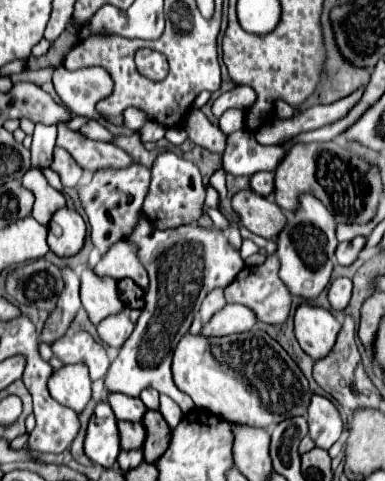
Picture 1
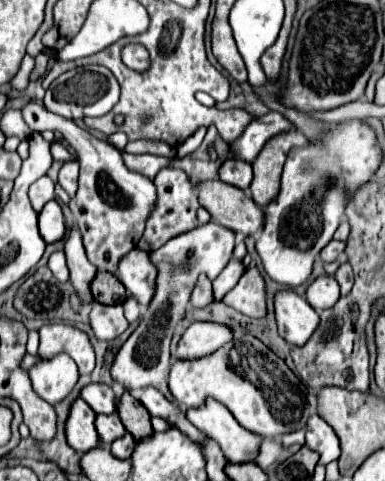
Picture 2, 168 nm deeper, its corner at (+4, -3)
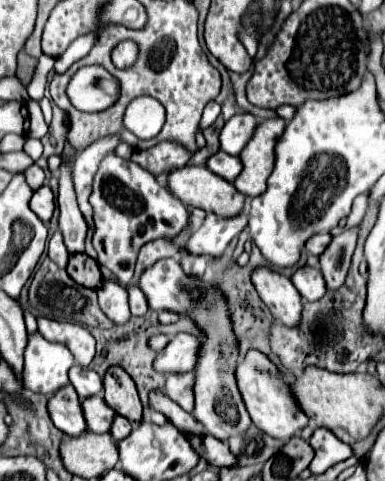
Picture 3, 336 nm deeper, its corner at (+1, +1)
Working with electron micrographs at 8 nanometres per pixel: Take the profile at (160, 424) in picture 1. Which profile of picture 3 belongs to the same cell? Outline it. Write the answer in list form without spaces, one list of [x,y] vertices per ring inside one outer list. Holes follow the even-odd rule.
[[[113,366],[105,374],[105,388],[103,388],[103,398],[105,402],[121,416],[125,416],[131,422],[141,422],[143,418],[143,404],[137,394],[135,382],[131,376],[119,368]]]

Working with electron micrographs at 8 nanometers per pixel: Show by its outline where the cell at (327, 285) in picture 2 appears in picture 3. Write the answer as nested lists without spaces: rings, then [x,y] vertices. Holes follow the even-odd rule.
[[[311,266],[299,268],[293,274],[291,282],[295,284],[295,288],[301,292],[303,300],[307,300],[307,302],[321,300],[327,294],[327,284],[325,284],[325,278],[319,272],[319,268],[311,268]]]

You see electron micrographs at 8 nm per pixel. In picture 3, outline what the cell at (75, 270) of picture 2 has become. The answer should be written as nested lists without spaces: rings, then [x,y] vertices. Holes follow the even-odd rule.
[[[63,158],[59,176],[59,230],[63,234],[65,246],[69,254],[85,252],[85,240],[87,240],[87,224],[85,218],[77,206],[75,192],[73,192],[73,180],[71,180],[71,164]]]

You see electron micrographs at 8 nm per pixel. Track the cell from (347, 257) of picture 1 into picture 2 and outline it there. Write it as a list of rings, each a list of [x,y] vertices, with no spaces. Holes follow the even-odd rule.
[[[330,240],[330,244],[326,244],[326,248],[322,248],[322,252],[320,252],[322,262],[334,262],[344,252],[344,246],[346,246],[344,242]]]

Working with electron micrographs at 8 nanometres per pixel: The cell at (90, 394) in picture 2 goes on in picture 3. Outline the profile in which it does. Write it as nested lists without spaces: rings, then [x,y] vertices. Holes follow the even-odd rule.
[[[79,364],[69,370],[69,380],[81,398],[89,398],[103,392],[103,378],[89,368],[81,368]]]

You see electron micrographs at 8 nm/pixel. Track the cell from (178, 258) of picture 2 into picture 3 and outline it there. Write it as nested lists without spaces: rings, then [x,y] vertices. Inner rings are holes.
[[[207,214],[201,228],[195,230],[185,244],[185,252],[191,256],[209,256],[221,258],[229,242],[247,226],[247,214],[235,218],[219,218],[215,214]]]

